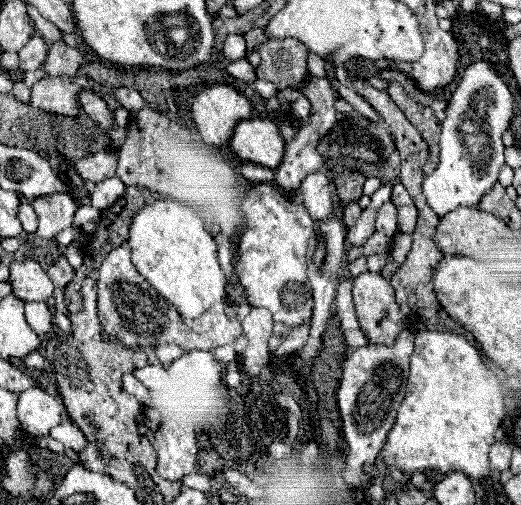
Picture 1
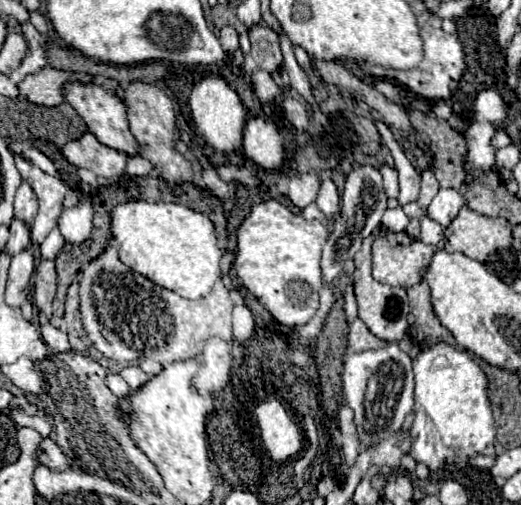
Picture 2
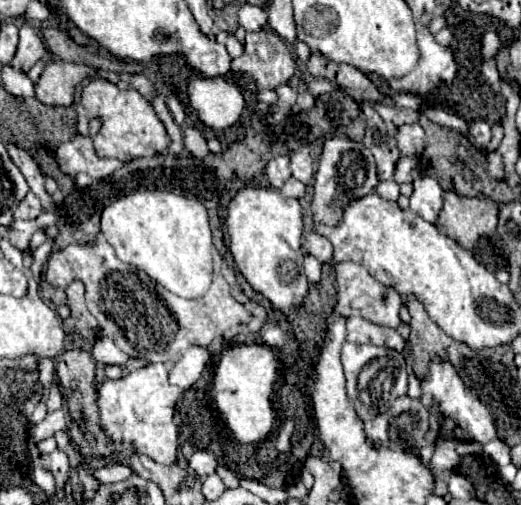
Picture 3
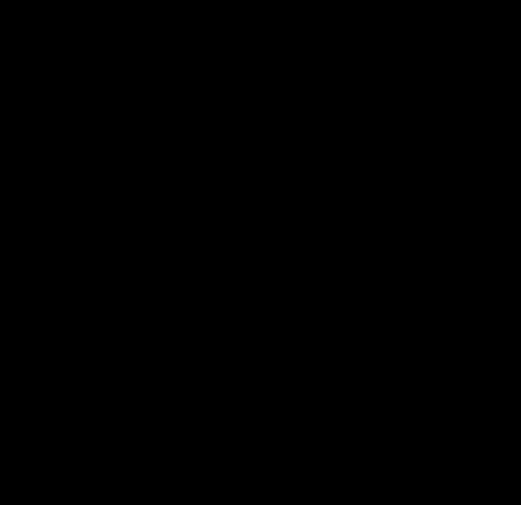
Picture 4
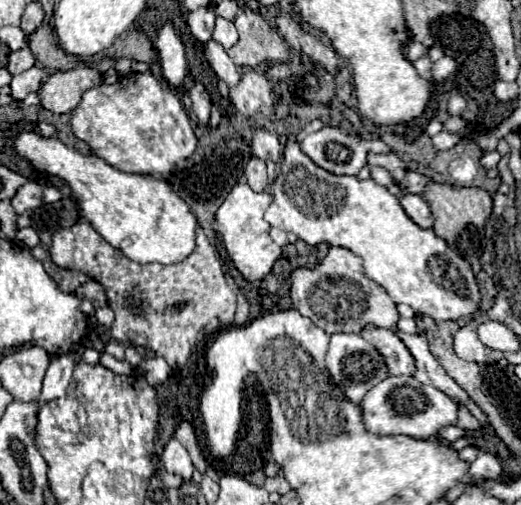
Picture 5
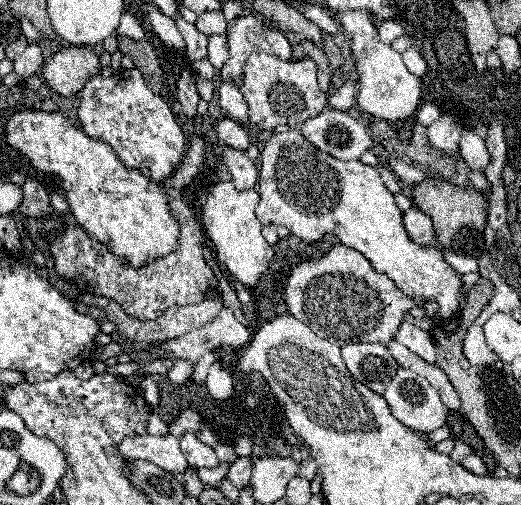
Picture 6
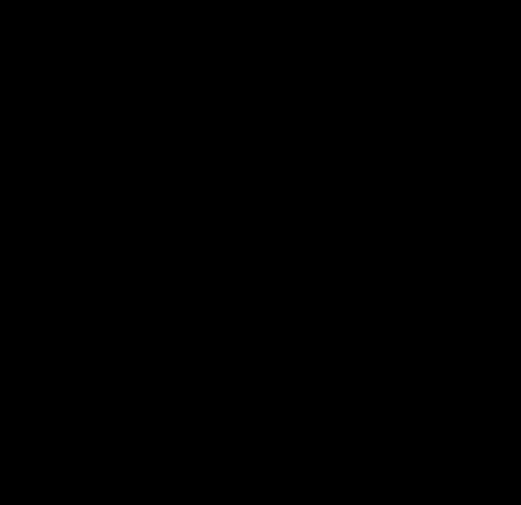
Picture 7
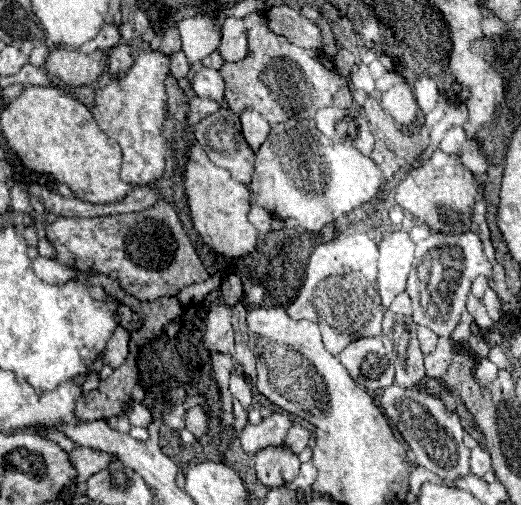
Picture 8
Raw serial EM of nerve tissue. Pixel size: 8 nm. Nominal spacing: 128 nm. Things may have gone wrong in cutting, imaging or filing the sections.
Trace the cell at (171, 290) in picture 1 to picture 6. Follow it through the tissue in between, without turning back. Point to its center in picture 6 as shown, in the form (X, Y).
(130, 214)

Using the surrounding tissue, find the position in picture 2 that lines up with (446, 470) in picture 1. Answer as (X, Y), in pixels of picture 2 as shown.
(443, 475)

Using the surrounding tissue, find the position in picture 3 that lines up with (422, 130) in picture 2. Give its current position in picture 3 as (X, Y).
(415, 123)

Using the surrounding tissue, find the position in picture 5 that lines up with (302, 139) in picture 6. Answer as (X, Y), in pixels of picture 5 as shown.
(303, 146)

